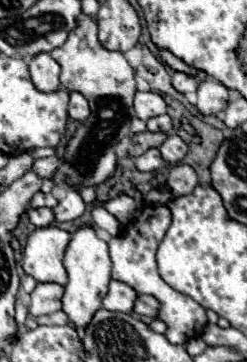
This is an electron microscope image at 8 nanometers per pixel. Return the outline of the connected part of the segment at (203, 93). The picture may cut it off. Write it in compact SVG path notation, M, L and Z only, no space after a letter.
M214 79L202 81L198 87L198 111L202 115L218 115L228 105L228 89Z

